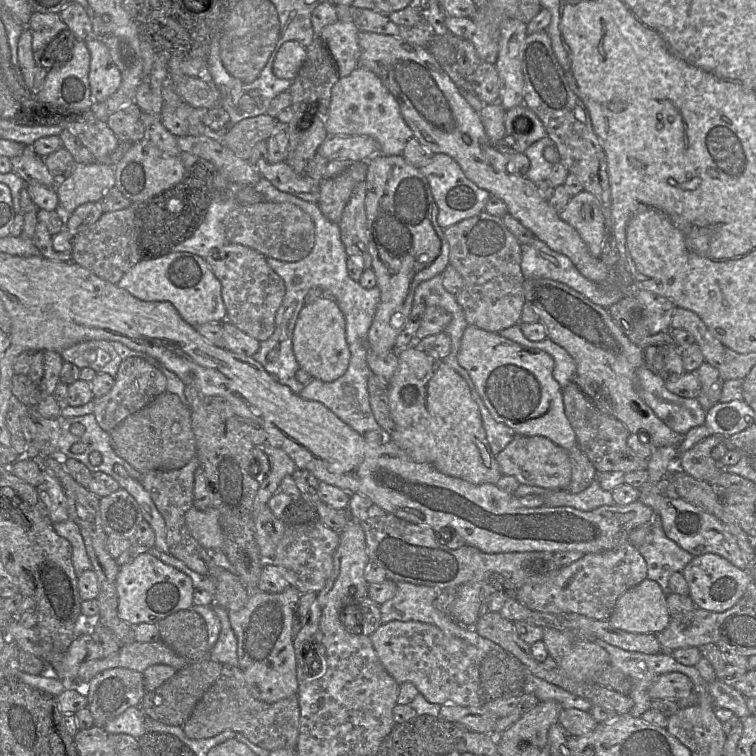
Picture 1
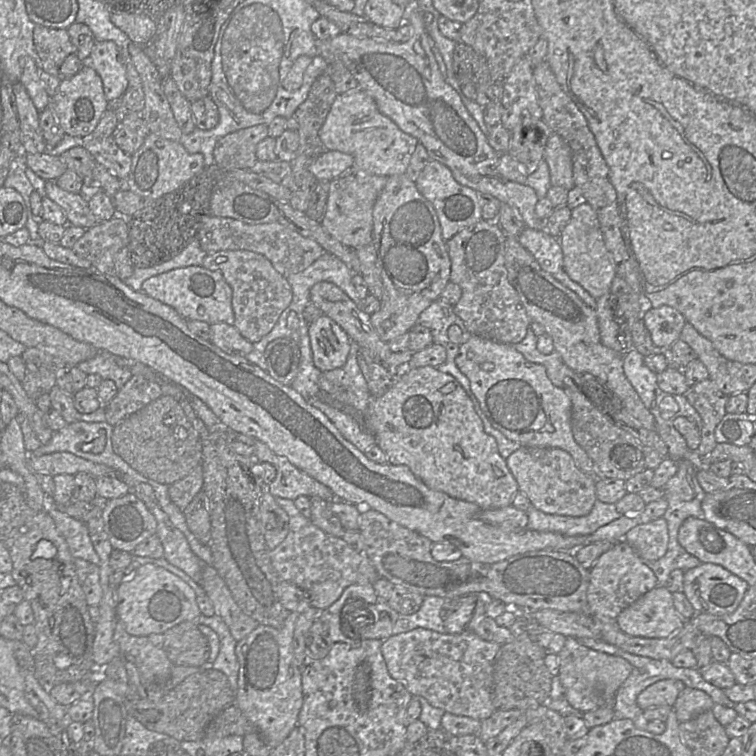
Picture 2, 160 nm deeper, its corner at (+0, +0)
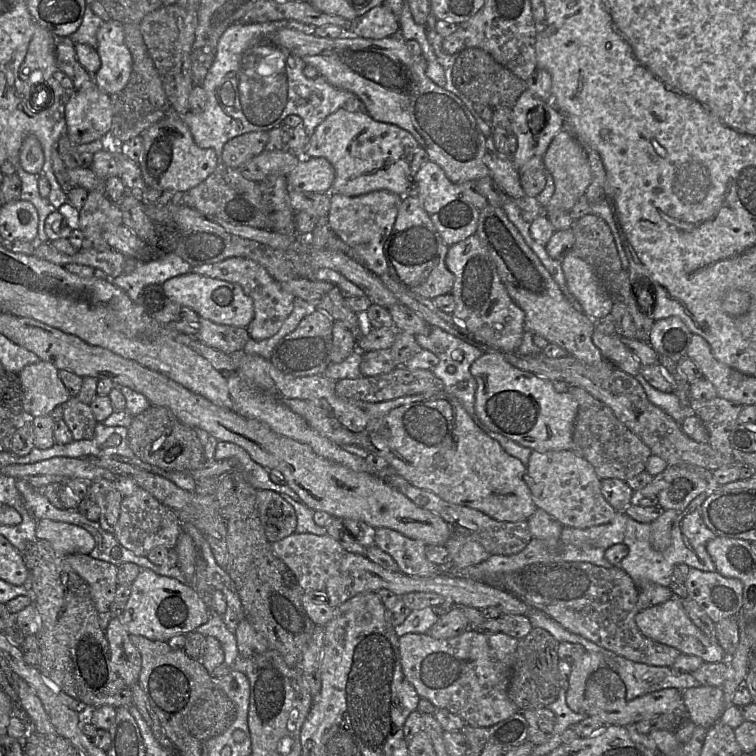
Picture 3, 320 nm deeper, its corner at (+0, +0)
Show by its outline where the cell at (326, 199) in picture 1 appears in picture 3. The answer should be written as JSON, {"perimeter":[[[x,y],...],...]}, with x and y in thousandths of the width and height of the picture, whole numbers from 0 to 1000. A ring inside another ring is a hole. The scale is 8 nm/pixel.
{"perimeter":[[[499,251],[475,259],[437,255],[434,295],[438,306],[460,325],[460,337],[491,360],[515,364],[508,323],[520,303],[532,259],[513,251]]]}

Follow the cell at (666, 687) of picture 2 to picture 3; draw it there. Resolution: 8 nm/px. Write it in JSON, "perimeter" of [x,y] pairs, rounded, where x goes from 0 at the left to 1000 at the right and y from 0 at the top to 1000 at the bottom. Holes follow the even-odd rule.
{"perimeter":[[[794,884],[776,898],[772,915],[772,938],[776,947],[792,950],[800,959],[828,962],[880,943],[888,931],[901,923],[901,917],[893,910],[880,910],[829,927],[827,922],[828,909],[819,893],[808,884]]]}

